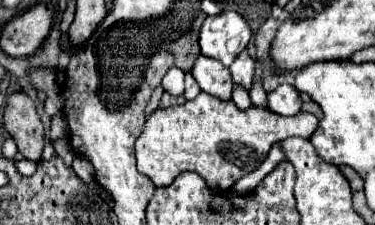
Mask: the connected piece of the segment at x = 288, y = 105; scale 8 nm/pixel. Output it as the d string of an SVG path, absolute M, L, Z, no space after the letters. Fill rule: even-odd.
M279 85L269 93L267 107L279 115L297 115L301 111L301 97L293 85Z

